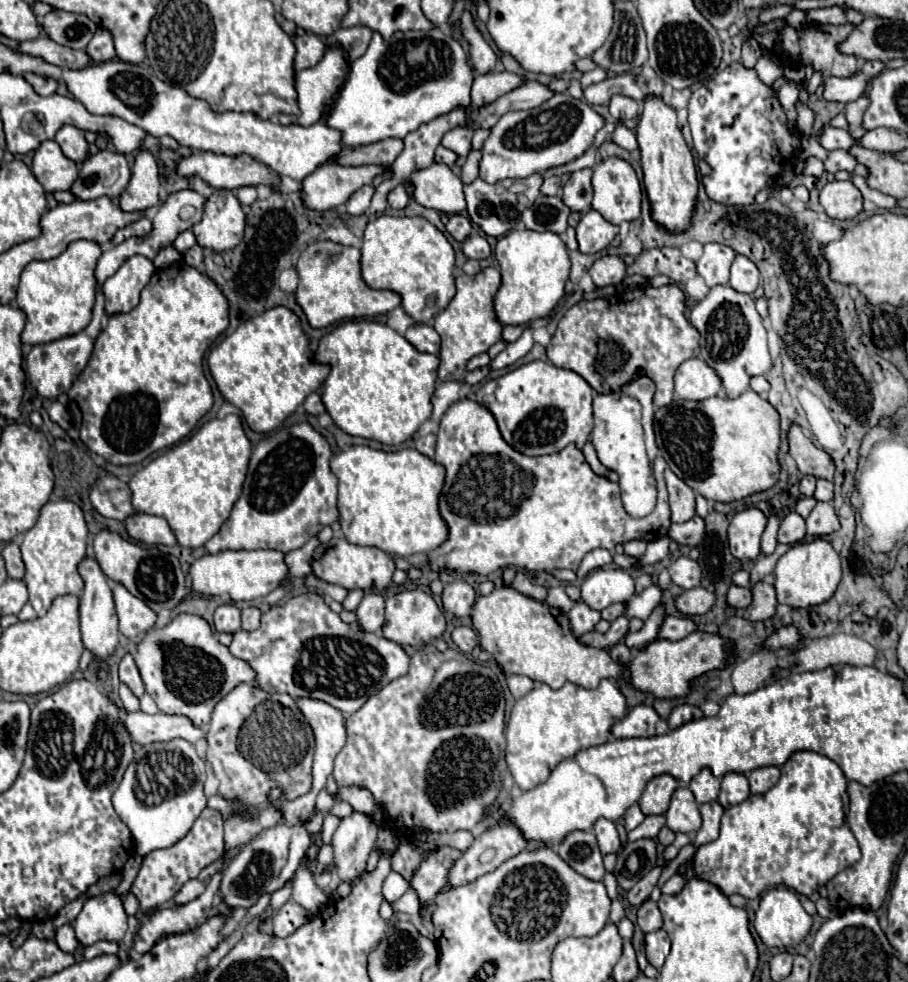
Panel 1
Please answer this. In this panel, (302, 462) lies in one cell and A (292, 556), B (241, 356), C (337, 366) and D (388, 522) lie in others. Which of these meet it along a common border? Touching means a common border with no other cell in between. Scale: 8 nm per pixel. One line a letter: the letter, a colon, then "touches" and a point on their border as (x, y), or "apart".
A: touches (300, 546)
B: touches (274, 430)
C: apart
D: touches (336, 486)

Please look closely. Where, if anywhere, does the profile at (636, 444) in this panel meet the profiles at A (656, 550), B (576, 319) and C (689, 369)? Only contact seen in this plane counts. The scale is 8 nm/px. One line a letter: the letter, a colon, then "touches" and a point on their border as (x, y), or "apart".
A: apart
B: touches (634, 381)
C: apart

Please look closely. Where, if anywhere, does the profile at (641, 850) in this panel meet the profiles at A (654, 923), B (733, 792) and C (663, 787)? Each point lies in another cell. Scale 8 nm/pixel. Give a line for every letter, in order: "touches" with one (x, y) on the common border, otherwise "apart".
A: apart
B: apart
C: apart

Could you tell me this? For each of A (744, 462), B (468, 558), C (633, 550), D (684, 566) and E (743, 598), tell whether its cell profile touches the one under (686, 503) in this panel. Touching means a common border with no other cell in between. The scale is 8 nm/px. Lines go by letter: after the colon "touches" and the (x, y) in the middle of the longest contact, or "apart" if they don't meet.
A: touches (681, 479)
B: touches (668, 494)
C: apart
D: apart
E: apart

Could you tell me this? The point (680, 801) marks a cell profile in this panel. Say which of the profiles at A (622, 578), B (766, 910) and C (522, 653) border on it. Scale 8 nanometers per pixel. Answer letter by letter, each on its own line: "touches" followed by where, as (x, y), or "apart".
A: apart
B: apart
C: apart

